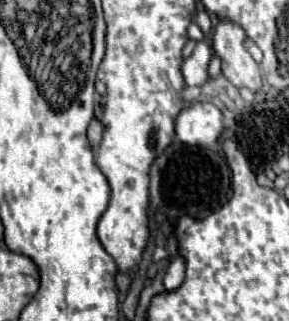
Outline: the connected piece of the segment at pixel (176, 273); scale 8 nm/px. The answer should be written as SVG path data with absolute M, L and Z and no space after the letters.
M177 256L177 258L171 260L171 264L165 270L165 276L163 276L165 290L179 288L181 282L183 282L183 278L185 278L185 260L181 256Z

